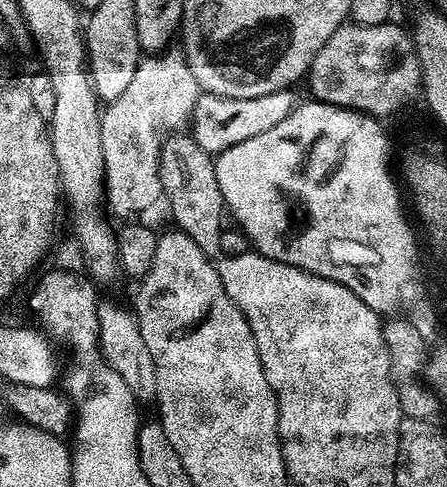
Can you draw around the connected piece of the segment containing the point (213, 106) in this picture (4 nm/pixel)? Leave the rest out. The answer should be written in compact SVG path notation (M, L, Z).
M291 88L270 91L268 95L258 95L254 99L234 99L213 93L201 92L194 103L194 111L190 122L190 135L202 147L202 151L219 155L234 143L242 143L242 139L250 139L274 127L297 104L298 98L292 94Z

